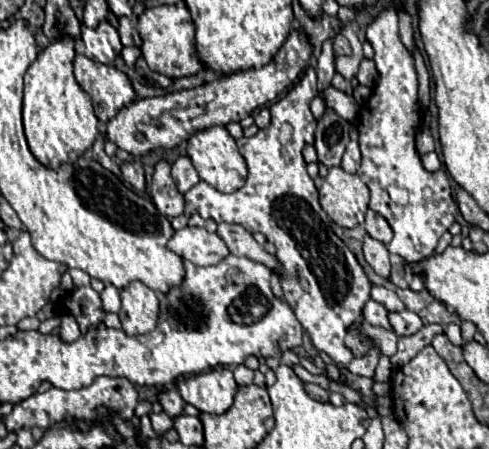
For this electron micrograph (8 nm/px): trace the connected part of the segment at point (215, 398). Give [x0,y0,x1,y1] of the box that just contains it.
[176,366,236,414]

